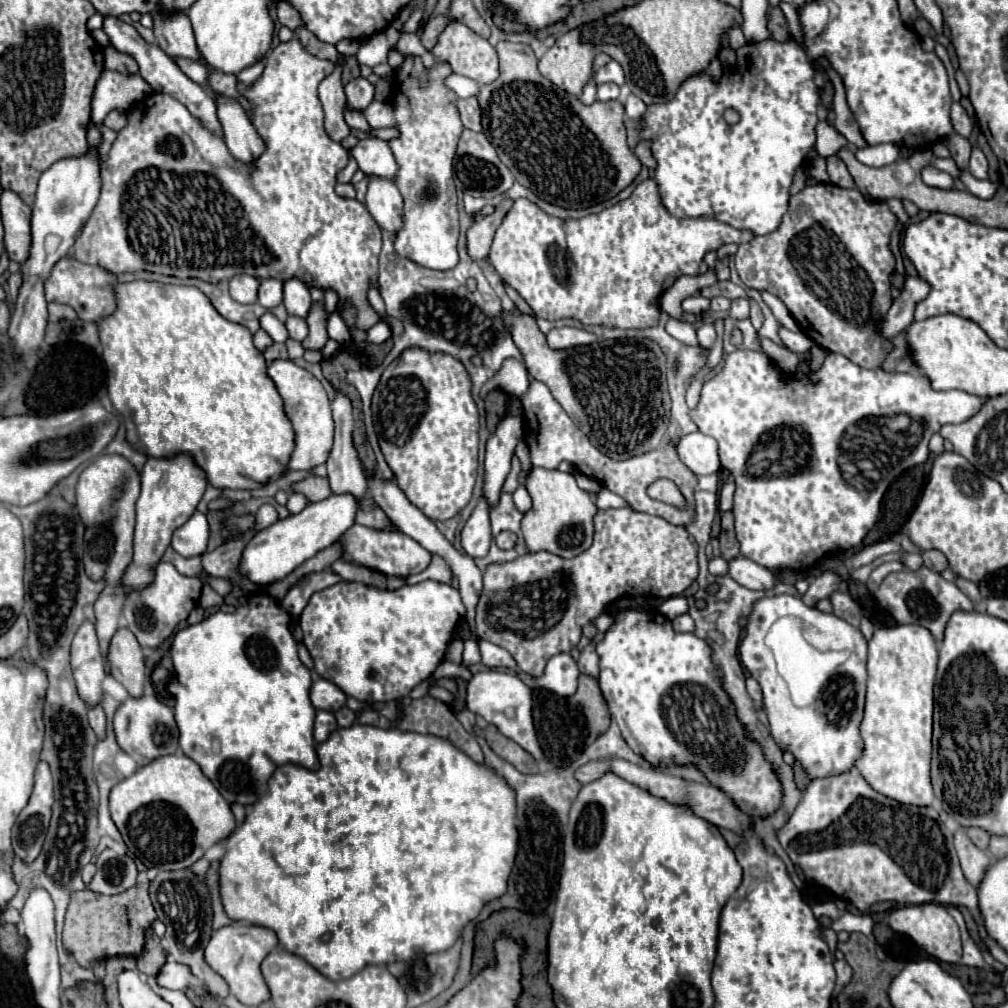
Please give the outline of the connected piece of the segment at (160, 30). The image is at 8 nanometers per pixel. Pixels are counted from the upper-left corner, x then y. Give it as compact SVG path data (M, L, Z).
M160 11L152 13L154 17L154 35L156 45L172 59L192 59L200 61L200 53L196 49L192 25L186 13L164 15Z

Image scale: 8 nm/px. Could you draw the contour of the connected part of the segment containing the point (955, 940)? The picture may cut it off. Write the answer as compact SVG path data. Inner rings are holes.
M924 903L924 905L914 905L914 907L904 907L904 909L896 909L890 919L888 925L892 931L908 935L918 947L922 947L928 955L932 955L934 959L940 959L944 963L958 963L962 959L962 943L960 943L960 933L958 933L958 925L956 921L950 917L950 913L946 911L944 905L936 905L936 903Z

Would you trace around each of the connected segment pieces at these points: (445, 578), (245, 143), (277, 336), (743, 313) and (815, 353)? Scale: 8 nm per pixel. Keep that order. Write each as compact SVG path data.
M432 555L432 561L430 565L418 573L418 575L410 575L406 577L406 585L416 585L420 581L426 581L426 579L432 579L432 581L440 581L440 583L450 583L452 581L452 571L450 567L446 565L446 561L440 557L440 555Z
M220 95L216 105L218 105L218 119L224 127L224 141L232 157L252 169L254 159L258 159L262 151L266 151L264 139L258 135L258 131L254 129L248 115L238 105L238 101Z
M272 313L262 315L262 317L260 317L260 325L262 325L262 329L272 337L272 341L276 341L276 343L286 343L288 331L286 331L284 323L280 323Z
M734 299L732 307L730 307L730 317L732 319L748 319L750 313L750 305L748 299Z
M818 345L818 350L810 350L809 354L811 357L809 363L810 369L811 372L815 372L822 366L822 363L827 356L827 351L823 347L820 347L820 345Z

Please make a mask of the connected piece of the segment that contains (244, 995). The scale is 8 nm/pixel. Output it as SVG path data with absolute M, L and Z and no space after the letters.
M232 923L232 925L220 927L218 931L214 931L214 935L210 937L210 941L204 949L204 959L228 983L230 993L240 1003L260 1005L270 999L268 985L260 975L260 963L276 945L278 945L278 939L276 939L274 931L270 931L266 927L246 925L246 923Z

